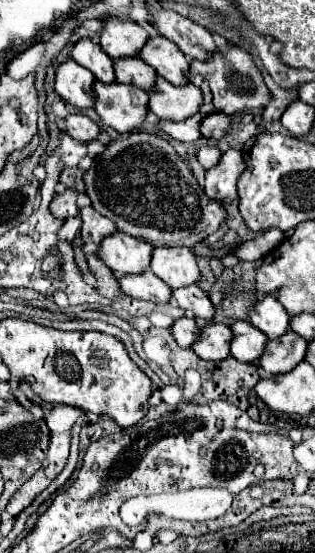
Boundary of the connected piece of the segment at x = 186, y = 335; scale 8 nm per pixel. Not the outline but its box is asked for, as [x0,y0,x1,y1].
[173,318,199,348]

